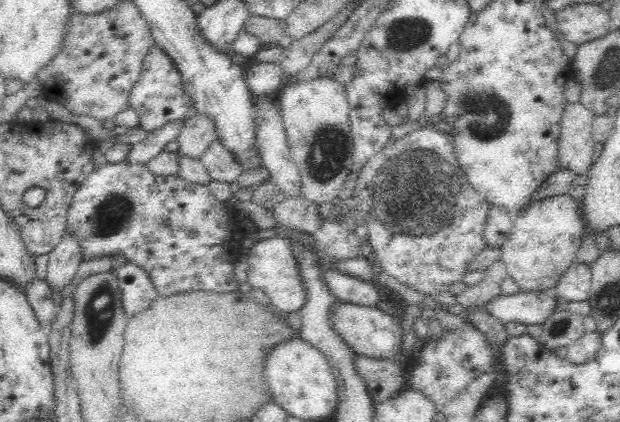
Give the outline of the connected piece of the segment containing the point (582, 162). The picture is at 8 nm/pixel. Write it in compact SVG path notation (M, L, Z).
M579 101L568 103L560 120L558 157L561 169L575 175L588 173L592 168L593 146L592 122L594 114Z

